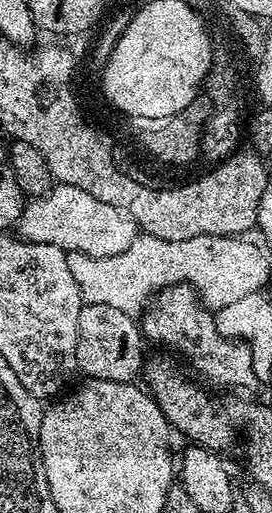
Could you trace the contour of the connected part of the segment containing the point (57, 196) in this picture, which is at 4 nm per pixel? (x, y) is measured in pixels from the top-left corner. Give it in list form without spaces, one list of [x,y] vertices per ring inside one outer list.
[[[55,184],[48,194],[32,198],[24,205],[17,234],[25,242],[53,244],[62,250],[76,250],[85,256],[117,256],[117,252],[125,252],[125,248],[133,244],[137,227],[123,211],[89,196],[89,192]]]

